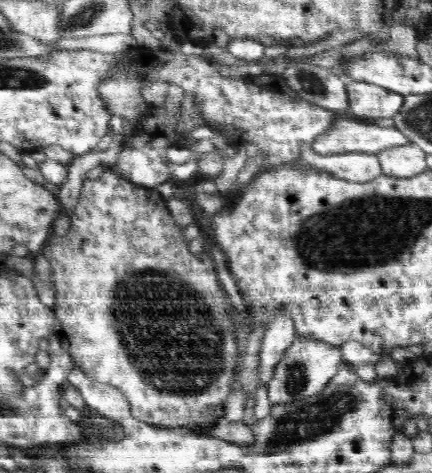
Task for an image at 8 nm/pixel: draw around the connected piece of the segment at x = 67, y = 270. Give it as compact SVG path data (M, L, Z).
M107 168L100 177L92 180L85 178L77 206L69 216L71 222L67 234L63 236L51 234L42 251L49 259L53 272L52 283L56 294L53 309L58 322L56 334L60 338L63 350L69 353L73 364L81 368L85 375L119 389L128 400L130 413L139 421L147 422L159 429L183 429L187 433L210 435L210 428L219 418L214 414L213 408L219 404L223 407L231 392L235 373L241 368L241 365L237 365L237 341L231 316L227 312L227 298L224 297L227 293L217 279L212 255L205 251L200 253L189 251L189 241L183 237L185 228L175 224L171 212L167 209L166 199L155 187L142 187L127 178L121 178L116 169Z

